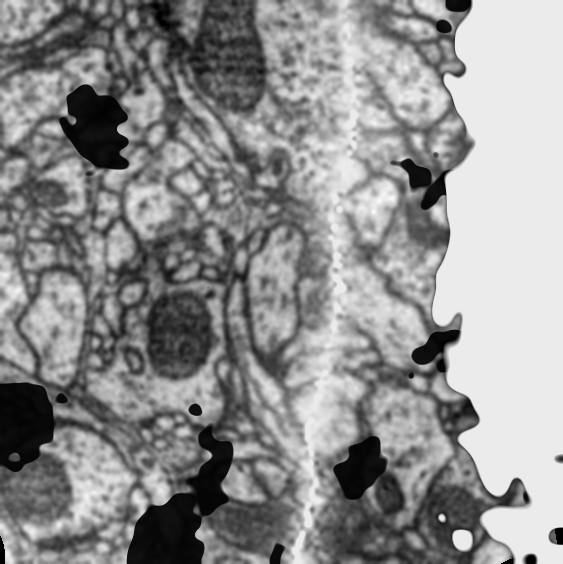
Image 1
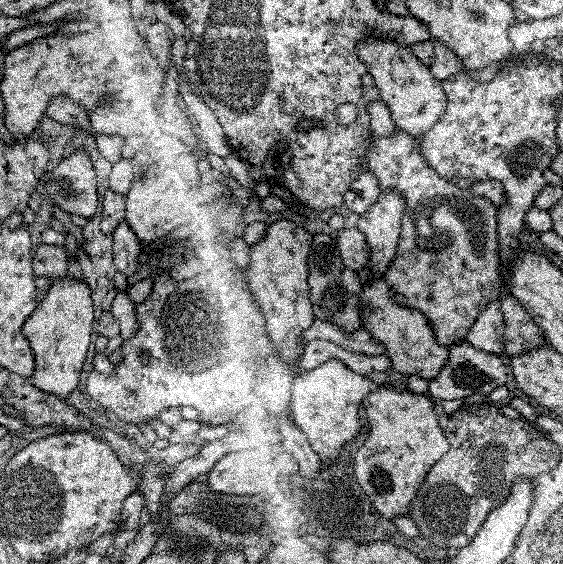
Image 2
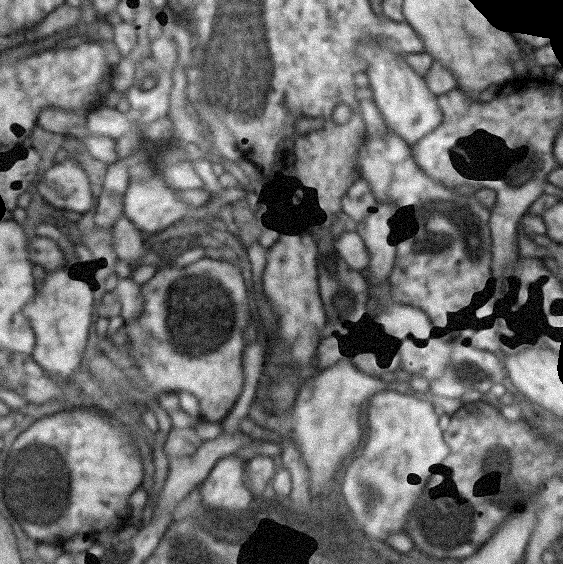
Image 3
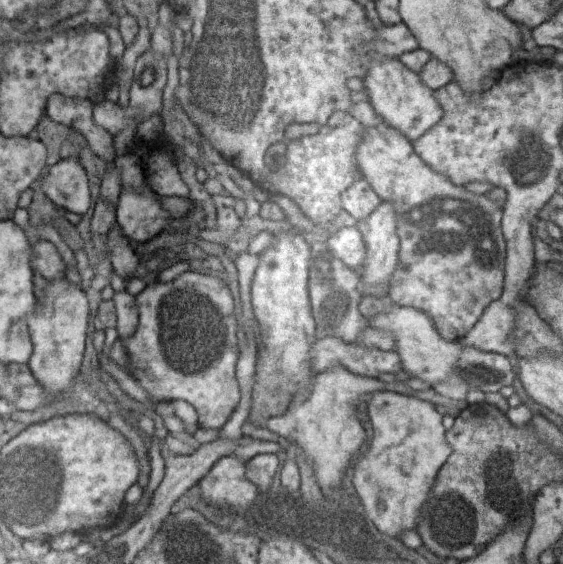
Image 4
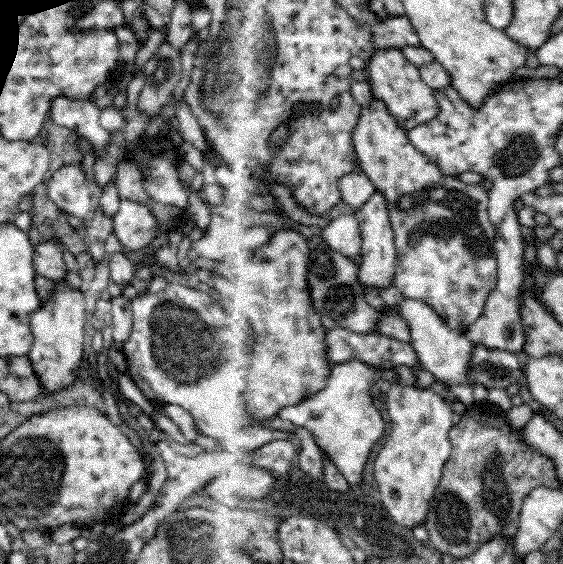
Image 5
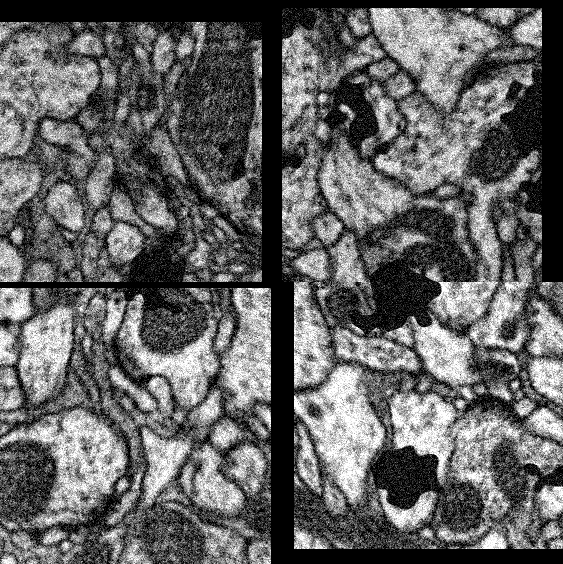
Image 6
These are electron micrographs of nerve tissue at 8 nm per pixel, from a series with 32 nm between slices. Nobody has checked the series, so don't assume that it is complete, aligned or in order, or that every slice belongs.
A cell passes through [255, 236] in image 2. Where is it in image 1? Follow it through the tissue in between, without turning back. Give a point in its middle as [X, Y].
[256, 240]

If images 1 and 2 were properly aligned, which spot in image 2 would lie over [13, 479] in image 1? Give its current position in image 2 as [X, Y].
[5, 494]

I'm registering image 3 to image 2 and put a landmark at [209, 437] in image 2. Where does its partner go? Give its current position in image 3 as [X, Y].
[206, 434]

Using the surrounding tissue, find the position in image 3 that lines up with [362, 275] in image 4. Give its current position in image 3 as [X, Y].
[365, 277]

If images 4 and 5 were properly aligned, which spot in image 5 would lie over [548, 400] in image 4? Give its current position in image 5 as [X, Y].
[550, 399]

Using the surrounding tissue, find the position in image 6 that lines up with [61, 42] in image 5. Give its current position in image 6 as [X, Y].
[43, 68]

